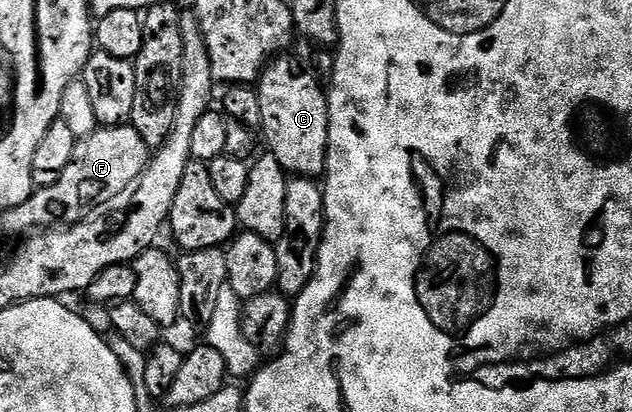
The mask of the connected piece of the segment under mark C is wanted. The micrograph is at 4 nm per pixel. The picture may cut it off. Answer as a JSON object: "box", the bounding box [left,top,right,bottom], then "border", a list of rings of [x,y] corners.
{"box":[256,55,330,178],"border":[[[278,55],[267,64],[262,76],[256,82],[260,95],[260,137],[266,140],[265,148],[274,156],[276,163],[286,170],[287,174],[300,177],[321,178],[326,172],[326,149],[328,127],[330,126],[330,103],[327,90],[300,63],[290,55]]]}

